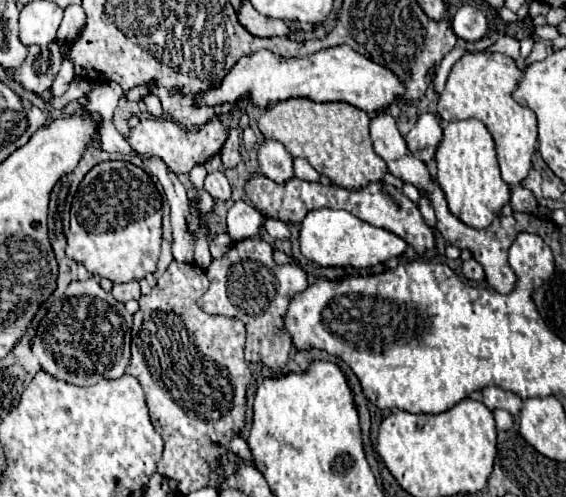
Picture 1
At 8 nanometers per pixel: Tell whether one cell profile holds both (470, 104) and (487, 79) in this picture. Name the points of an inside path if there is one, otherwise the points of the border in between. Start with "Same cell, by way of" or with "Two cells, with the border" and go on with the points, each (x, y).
Same cell, by way of (468, 81), (483, 73)

